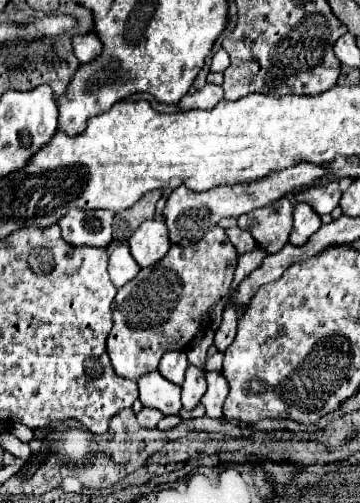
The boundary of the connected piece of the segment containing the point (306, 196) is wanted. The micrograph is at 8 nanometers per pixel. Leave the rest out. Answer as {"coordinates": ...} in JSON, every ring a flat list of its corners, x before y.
{"coordinates":[[331,182,331,184,325,184,325,186,307,188,299,194,295,194,295,198,297,198,297,202,309,204,317,214,331,214,331,210,339,206,341,194,343,194,341,184]]}

